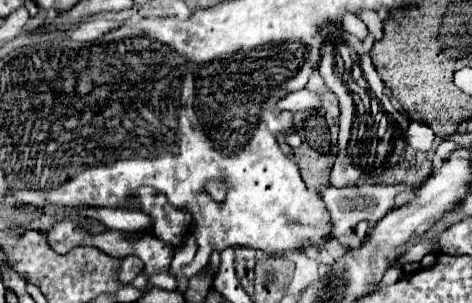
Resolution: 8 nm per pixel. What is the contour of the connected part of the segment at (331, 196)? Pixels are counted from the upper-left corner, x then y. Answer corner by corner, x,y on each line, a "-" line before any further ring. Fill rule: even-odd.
353,185
353,187
327,187
323,201
333,219
333,237
341,237
347,229
353,229
359,221
375,225
385,213
395,207
397,193
403,191
403,185

